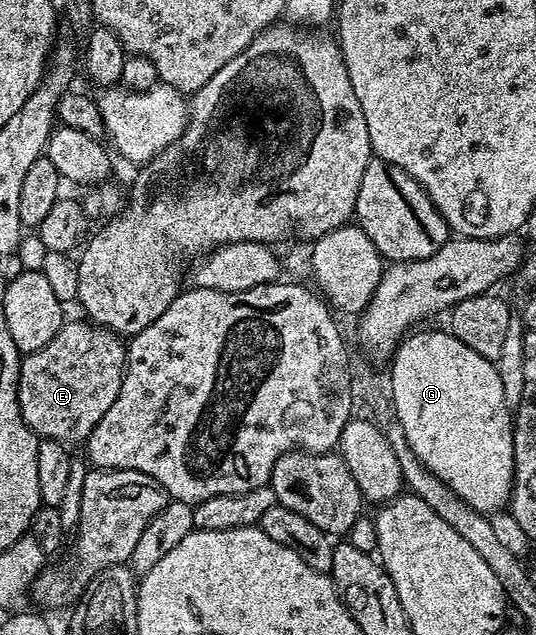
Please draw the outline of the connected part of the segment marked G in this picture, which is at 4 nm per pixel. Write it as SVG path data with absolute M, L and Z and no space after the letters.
M447 330L419 331L409 334L390 360L390 402L394 418L402 425L406 441L410 441L410 449L414 449L418 461L466 501L466 505L485 513L503 511L512 497L514 411L506 405L496 364L486 357L478 357L474 349L466 349L466 345Z

